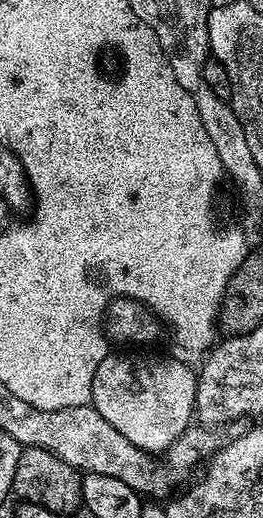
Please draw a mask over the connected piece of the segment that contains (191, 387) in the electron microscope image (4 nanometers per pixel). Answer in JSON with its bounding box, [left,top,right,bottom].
[90,354,197,454]

